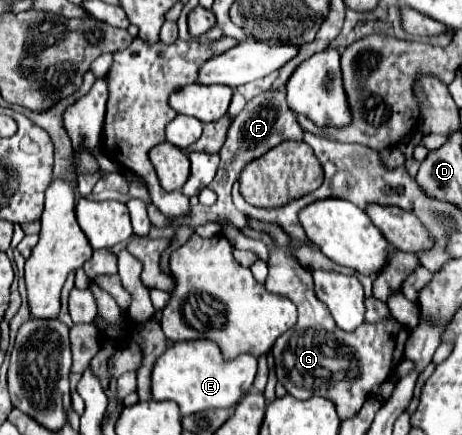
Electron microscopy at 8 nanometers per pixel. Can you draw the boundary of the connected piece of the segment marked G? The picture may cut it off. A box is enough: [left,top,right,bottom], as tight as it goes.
[248,219,410,419]

